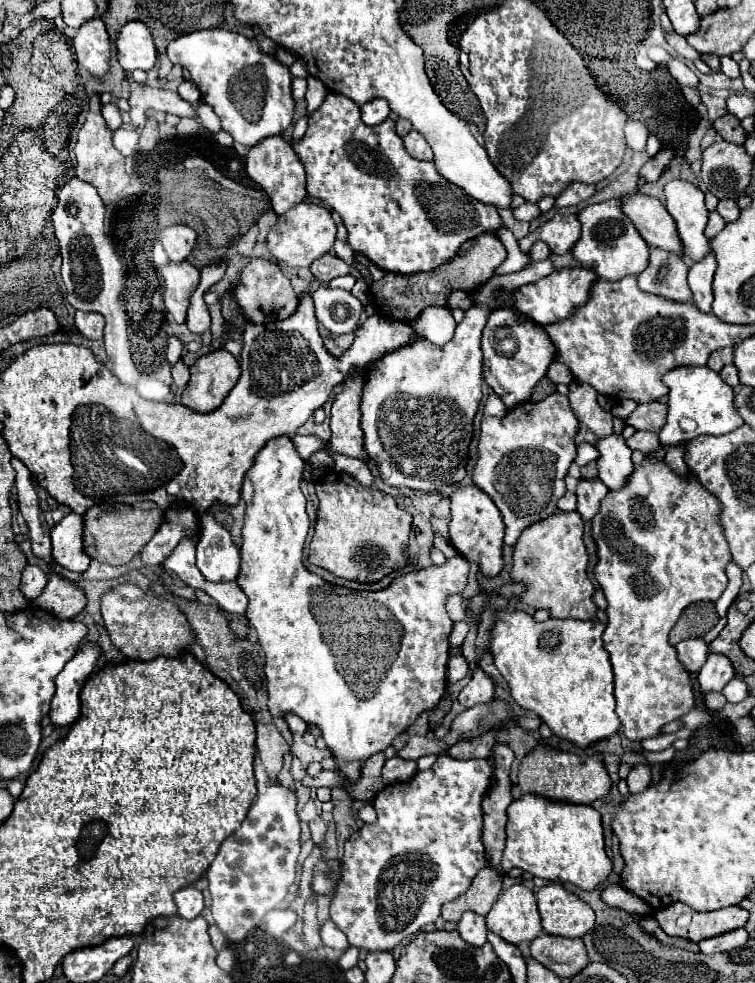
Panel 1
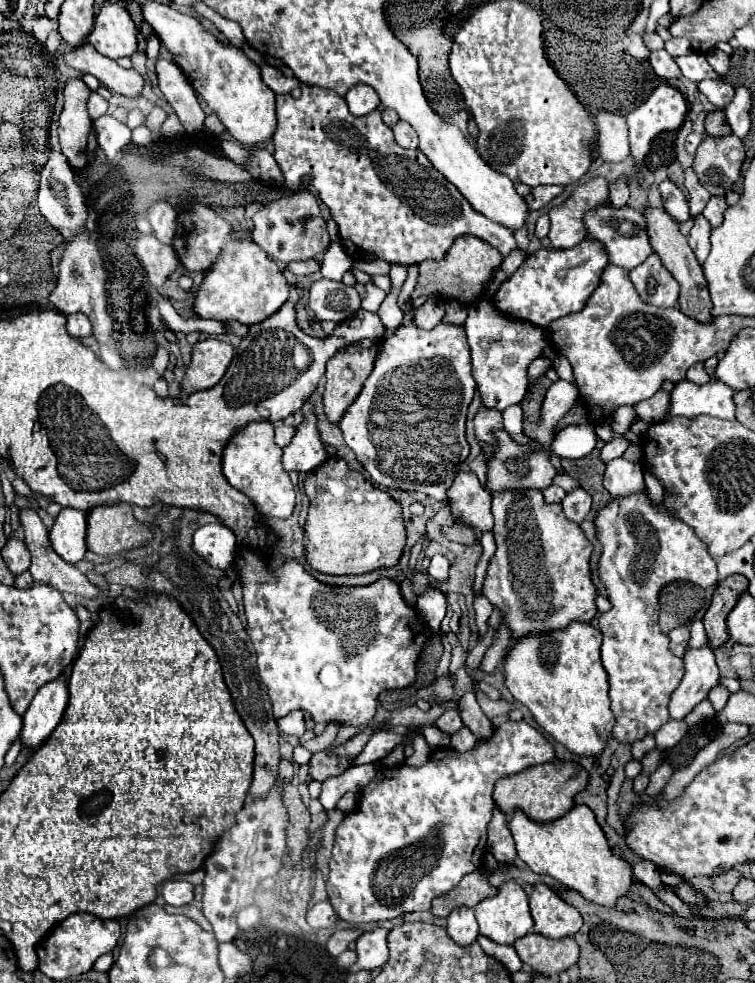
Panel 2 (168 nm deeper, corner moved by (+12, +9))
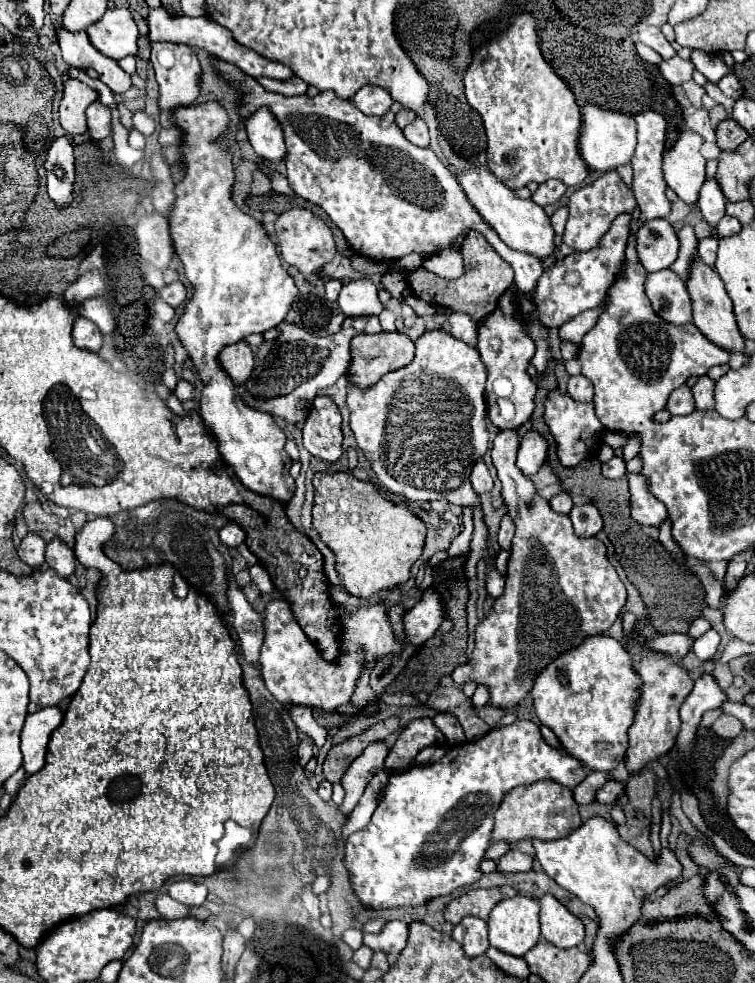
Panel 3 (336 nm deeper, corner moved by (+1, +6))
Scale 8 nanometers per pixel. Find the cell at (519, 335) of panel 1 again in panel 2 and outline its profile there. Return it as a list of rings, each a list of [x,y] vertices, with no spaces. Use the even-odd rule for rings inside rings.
[[[479,300],[467,308],[465,332],[471,346],[473,358],[473,378],[477,382],[477,390],[481,394],[483,406],[495,408],[503,412],[511,404],[519,404],[527,394],[529,378],[527,366],[543,354],[545,346],[549,346],[547,330],[541,326],[529,326],[521,320],[513,320],[501,314],[489,300]]]

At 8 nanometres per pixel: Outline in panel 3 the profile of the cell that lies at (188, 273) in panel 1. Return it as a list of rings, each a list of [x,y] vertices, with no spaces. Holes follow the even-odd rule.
[[[142,215],[134,235],[138,239],[142,259],[160,271],[166,271],[174,257],[174,243],[168,221],[164,221],[160,215]]]

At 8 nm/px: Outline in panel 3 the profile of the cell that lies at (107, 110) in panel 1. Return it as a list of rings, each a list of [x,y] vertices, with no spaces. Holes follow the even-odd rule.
[[[94,101],[86,111],[86,119],[88,119],[90,137],[94,141],[102,141],[104,137],[110,135],[110,131],[112,131],[112,113],[104,103]]]

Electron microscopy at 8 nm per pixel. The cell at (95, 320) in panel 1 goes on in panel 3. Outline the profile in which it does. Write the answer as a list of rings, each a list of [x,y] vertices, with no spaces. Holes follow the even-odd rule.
[[[84,317],[76,319],[74,329],[72,329],[72,337],[74,337],[74,345],[80,347],[80,349],[98,351],[100,345],[102,345],[102,335],[100,335],[98,327]]]

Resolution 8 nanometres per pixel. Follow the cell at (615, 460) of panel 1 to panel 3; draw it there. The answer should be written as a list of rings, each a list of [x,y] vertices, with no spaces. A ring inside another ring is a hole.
[[[628,473],[626,475],[630,485],[630,511],[632,517],[640,525],[660,527],[660,523],[668,517],[666,507],[650,493],[648,479],[642,473]]]

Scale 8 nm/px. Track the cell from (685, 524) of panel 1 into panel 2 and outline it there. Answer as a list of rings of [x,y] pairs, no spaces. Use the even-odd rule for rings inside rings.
[[[631,494],[627,498],[615,498],[607,508],[599,512],[599,516],[595,518],[595,528],[597,528],[597,538],[603,546],[599,574],[607,586],[609,602],[613,604],[609,612],[599,616],[599,626],[603,632],[601,658],[609,674],[611,710],[617,720],[613,728],[613,738],[621,744],[631,744],[635,740],[643,740],[649,734],[655,734],[661,728],[661,724],[669,720],[669,710],[667,710],[669,698],[685,674],[683,660],[669,652],[667,646],[669,638],[661,634],[657,624],[659,616],[657,596],[661,592],[661,586],[673,580],[691,580],[701,588],[709,588],[719,582],[719,576],[715,560],[707,554],[707,546],[701,544],[695,532],[685,522],[677,520],[673,514],[667,514],[663,504],[659,508],[653,508],[647,494]]]

